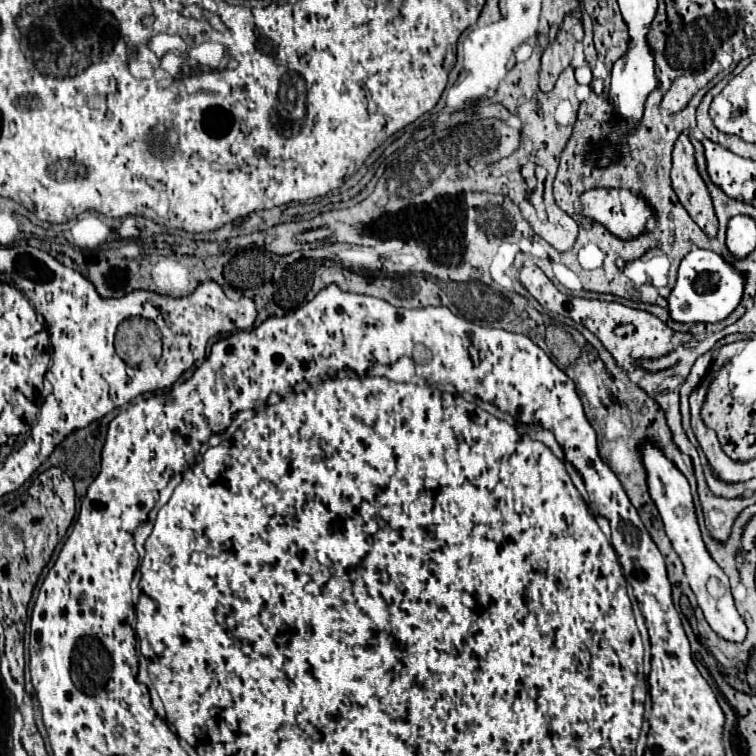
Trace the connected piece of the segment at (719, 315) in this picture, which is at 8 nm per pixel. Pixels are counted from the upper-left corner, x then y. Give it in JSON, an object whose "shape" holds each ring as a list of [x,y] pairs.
{"shape":[[[691,249],[681,261],[677,285],[669,297],[669,313],[679,323],[719,323],[729,317],[741,303],[747,275],[725,261],[719,253],[705,249]]]}

